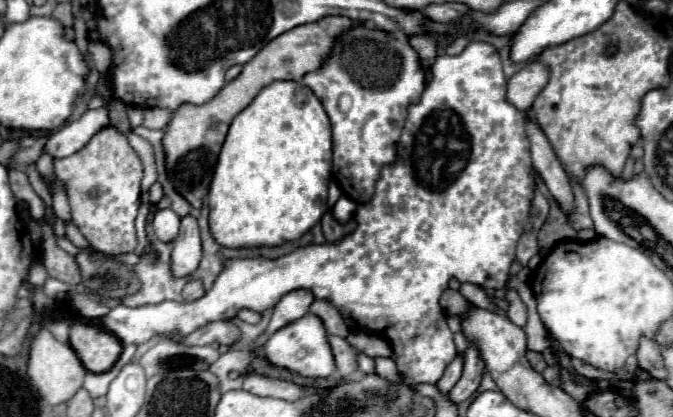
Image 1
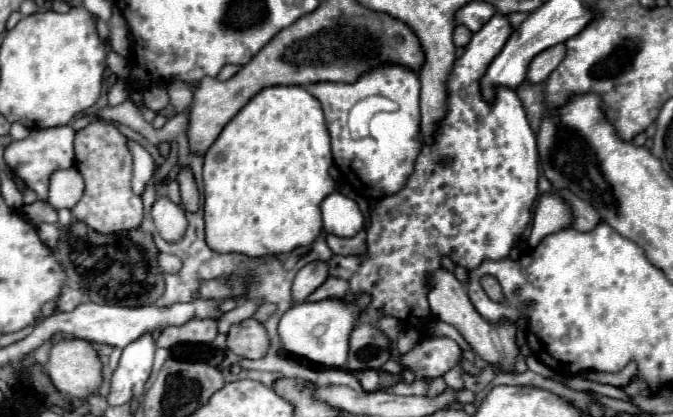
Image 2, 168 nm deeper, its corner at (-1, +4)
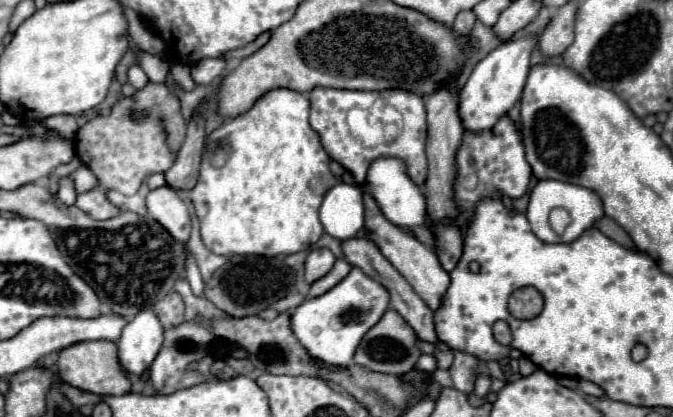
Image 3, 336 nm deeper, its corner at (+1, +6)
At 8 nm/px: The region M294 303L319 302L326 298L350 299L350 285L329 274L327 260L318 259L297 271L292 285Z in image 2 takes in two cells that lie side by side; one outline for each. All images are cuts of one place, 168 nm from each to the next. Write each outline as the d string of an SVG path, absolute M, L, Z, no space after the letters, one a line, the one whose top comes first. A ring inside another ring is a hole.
M318 259L305 264L303 268L297 271L292 285L294 303L305 302L309 294L317 290L329 275L327 260Z
M329 275L327 280L317 290L309 294L306 301L319 302L326 300L326 298L350 299L350 297L349 282L343 278L336 278L335 276Z

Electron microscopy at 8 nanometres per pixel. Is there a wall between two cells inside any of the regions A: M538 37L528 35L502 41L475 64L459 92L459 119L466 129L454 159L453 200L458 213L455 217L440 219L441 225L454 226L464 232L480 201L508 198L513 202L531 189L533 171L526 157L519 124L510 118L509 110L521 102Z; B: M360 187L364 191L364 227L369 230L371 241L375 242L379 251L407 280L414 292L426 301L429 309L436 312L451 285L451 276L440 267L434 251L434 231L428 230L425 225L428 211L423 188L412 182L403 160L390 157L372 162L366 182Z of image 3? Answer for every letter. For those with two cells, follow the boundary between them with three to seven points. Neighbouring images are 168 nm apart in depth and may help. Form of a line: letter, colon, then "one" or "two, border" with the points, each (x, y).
A: two, border (508, 113), (503, 114), (486, 129), (480, 131), (466, 129)
B: two, border (364, 191), (372, 195), (380, 211), (391, 222), (433, 249)

